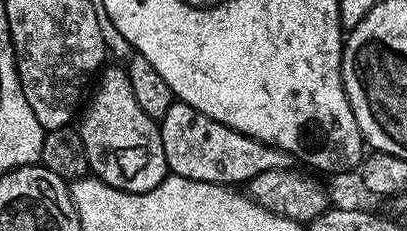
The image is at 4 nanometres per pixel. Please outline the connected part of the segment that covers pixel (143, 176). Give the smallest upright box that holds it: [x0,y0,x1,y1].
[78,68,169,193]

